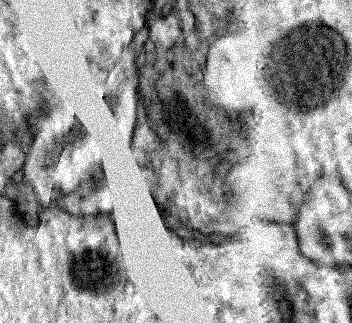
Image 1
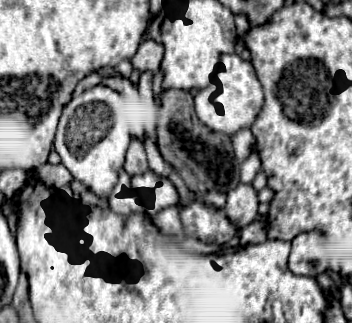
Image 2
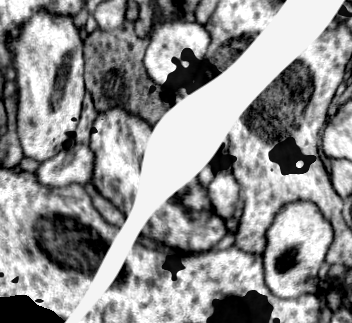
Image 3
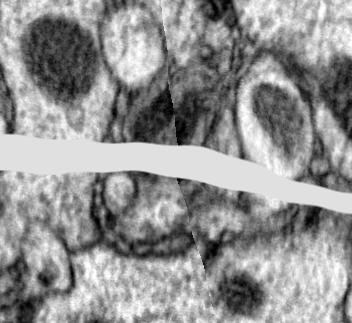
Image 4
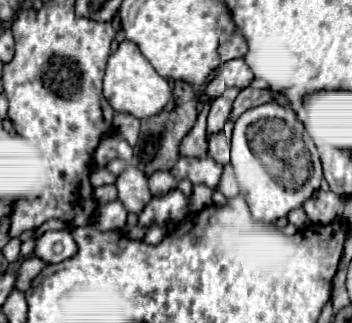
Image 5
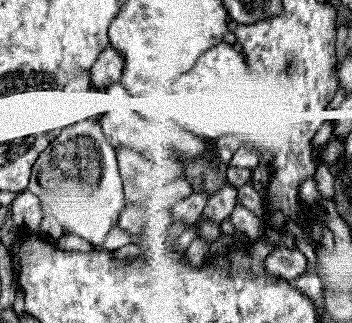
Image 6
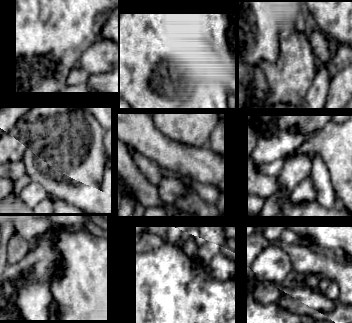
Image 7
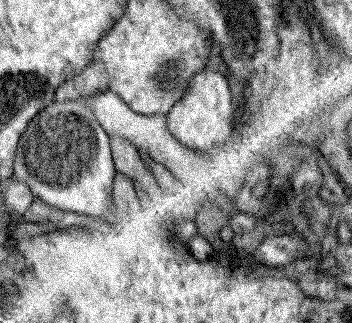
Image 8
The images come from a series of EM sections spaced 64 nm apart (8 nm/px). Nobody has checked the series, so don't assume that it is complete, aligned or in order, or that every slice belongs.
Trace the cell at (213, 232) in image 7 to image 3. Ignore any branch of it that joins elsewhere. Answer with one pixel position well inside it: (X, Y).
(223, 192)

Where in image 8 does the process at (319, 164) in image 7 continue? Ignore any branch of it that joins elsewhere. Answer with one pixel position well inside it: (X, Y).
(333, 191)

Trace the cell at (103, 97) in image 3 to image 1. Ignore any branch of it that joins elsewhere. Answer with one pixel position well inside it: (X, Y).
(180, 110)

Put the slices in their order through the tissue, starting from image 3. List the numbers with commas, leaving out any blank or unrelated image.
3, 1, 4, 2, 5, 6, 8, 7

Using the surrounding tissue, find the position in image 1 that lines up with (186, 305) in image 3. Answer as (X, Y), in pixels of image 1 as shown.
(225, 289)

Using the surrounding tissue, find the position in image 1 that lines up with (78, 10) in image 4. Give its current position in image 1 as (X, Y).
(286, 20)

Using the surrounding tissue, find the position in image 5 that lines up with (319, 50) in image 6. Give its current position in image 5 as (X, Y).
(32, 62)

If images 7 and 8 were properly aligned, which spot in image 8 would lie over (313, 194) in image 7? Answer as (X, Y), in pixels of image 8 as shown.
(313, 178)

